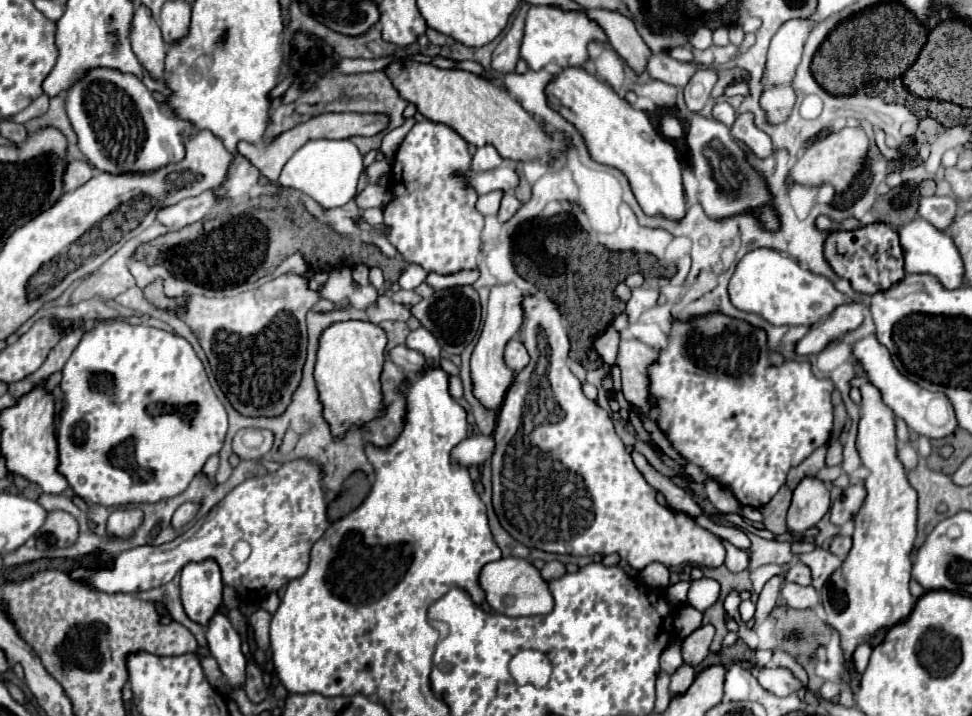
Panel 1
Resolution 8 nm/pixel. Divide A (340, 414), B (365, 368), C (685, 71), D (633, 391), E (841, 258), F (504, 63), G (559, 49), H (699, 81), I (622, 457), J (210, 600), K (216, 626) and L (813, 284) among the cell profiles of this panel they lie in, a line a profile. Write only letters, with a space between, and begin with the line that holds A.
A B
C
D
E
F
G
H
I
J
K
L

